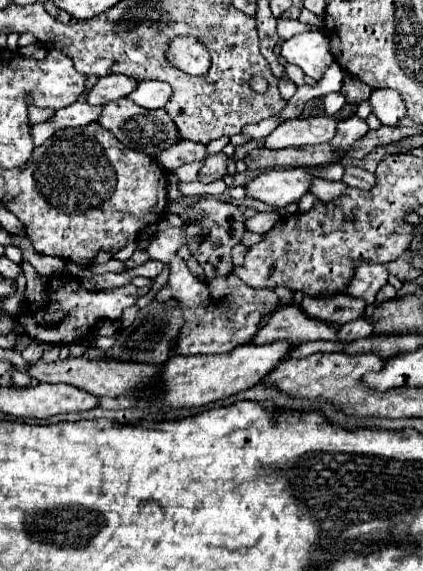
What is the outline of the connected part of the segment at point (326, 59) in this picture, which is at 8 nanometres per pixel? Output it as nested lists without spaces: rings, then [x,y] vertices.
[[[302,32],[282,44],[282,56],[286,62],[296,64],[306,76],[320,80],[328,66],[334,62],[330,42],[322,32]]]

